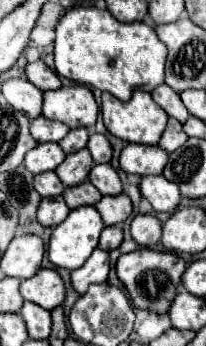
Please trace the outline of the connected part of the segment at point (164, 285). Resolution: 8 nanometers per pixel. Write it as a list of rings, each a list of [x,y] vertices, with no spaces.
[[[137,249],[131,253],[125,253],[117,261],[117,277],[125,285],[131,303],[135,309],[155,311],[157,315],[165,315],[171,307],[171,301],[177,295],[177,287],[181,283],[181,275],[187,269],[185,261],[175,253],[161,253],[153,249]]]

